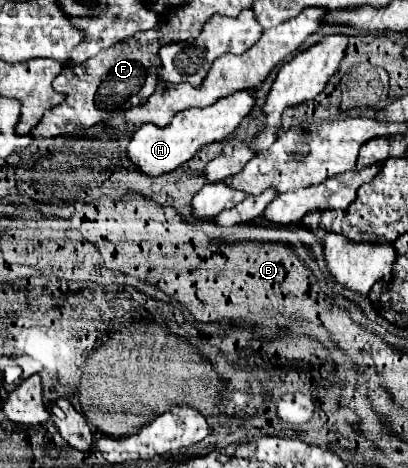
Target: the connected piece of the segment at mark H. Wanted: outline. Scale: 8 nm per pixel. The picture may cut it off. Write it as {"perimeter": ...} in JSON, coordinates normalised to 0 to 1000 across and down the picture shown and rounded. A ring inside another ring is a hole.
{"perimeter":[[[591,192],[551,209],[537,209],[532,222],[517,222],[507,231],[449,235],[429,244],[429,252],[400,274],[385,265],[350,265],[341,278],[331,278],[311,312],[311,329],[355,372],[390,376],[400,368],[419,368],[444,350],[453,350],[458,342],[468,342],[493,312],[527,299],[547,299],[561,286],[571,286],[596,261],[596,252],[620,235],[620,226],[625,226],[625,192]]]}

